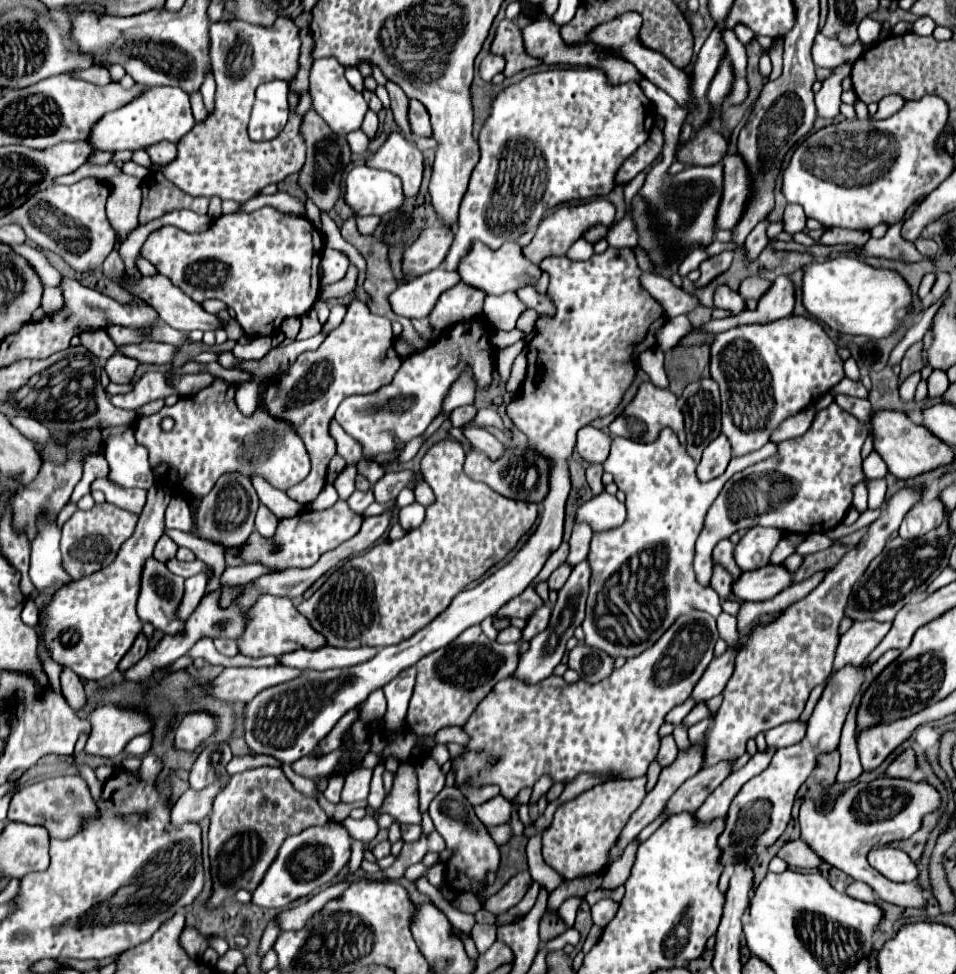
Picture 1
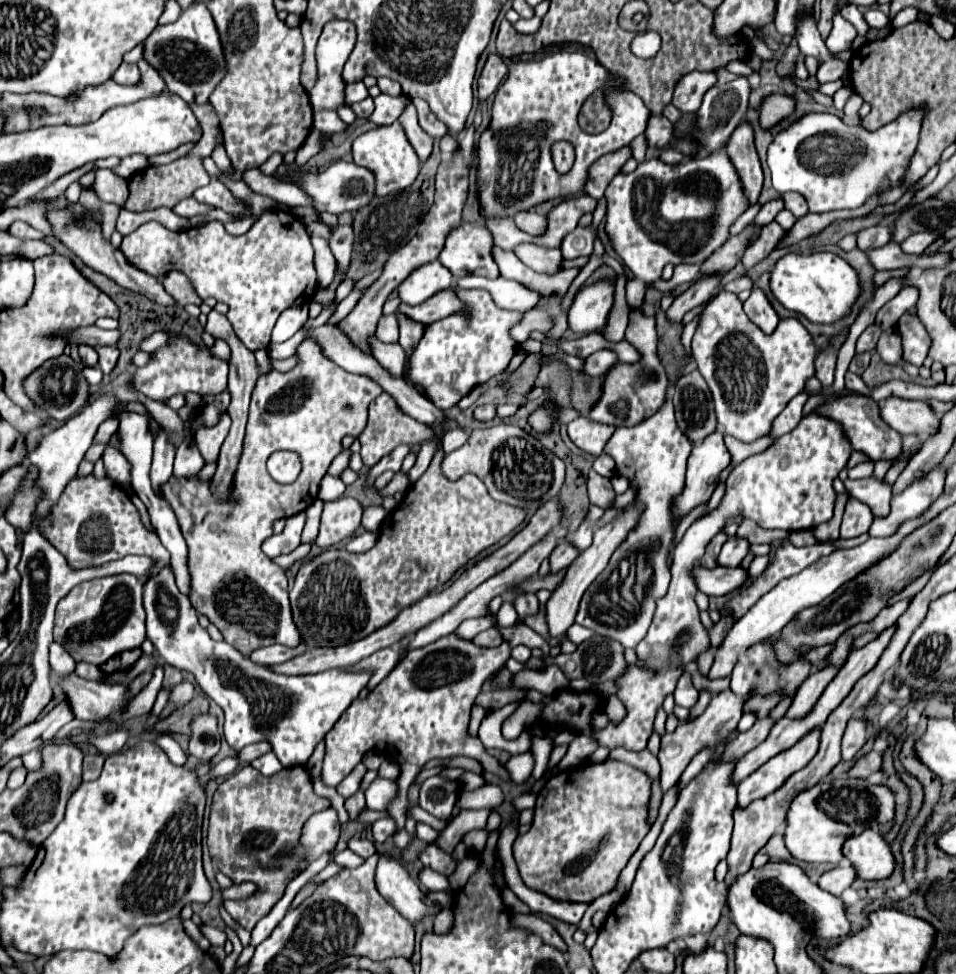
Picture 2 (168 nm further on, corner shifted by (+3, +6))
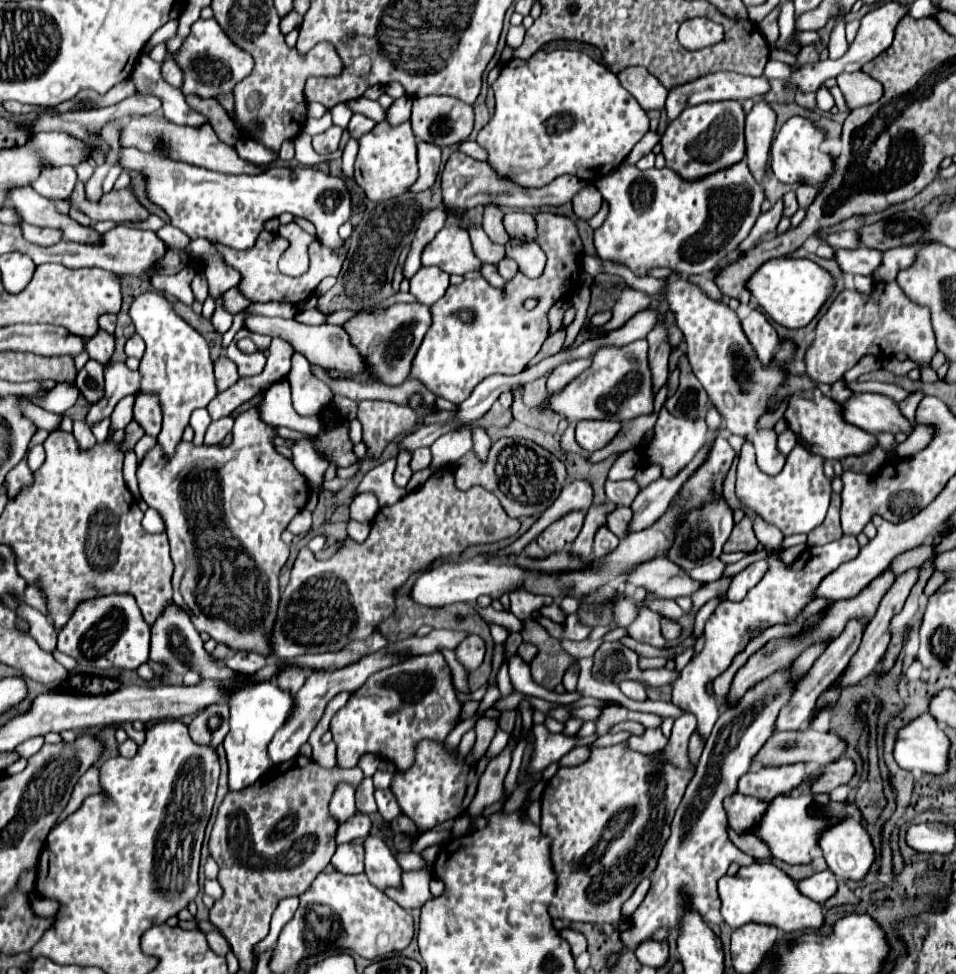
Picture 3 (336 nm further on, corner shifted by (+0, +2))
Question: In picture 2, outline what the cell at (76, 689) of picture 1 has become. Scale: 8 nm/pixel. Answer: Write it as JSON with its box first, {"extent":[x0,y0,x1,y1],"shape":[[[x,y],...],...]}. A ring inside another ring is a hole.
{"extent":[50,642,74,676],"shape":[[[52,642],[50,644],[50,666],[58,676],[66,676],[74,672],[74,658],[58,642]]]}

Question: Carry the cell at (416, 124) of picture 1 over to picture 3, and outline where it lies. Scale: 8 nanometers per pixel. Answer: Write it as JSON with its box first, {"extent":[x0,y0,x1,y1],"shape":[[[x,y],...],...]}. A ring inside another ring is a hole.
{"extent":[411,98,473,146],"shape":[[[415,98],[411,124],[419,140],[437,146],[459,144],[473,130],[473,108],[455,98]]]}

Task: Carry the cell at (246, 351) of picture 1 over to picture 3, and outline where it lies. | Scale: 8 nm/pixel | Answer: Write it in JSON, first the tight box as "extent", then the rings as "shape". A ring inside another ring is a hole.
{"extent":[211,298,233,336],"shape":[[[221,298],[217,300],[217,310],[215,310],[211,322],[213,322],[213,328],[215,328],[221,336],[223,336],[223,334],[231,328],[231,324],[233,324],[233,316],[231,316],[229,312],[223,310],[223,306],[221,306]]]}

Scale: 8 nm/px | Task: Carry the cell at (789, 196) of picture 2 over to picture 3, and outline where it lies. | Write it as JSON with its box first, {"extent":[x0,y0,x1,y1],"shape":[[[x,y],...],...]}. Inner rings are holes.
{"extent":[797,186,817,208],"shape":[[[799,186],[797,188],[797,202],[799,202],[799,208],[807,208],[813,200],[815,200],[815,196],[817,196],[817,190],[813,190],[811,186]]]}

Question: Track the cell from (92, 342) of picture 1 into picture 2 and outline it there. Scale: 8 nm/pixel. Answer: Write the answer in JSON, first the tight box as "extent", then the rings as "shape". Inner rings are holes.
{"extent":[78,346,98,368],"shape":[[[80,346],[78,348],[78,354],[80,354],[80,360],[82,360],[82,364],[84,366],[88,366],[88,368],[94,368],[96,364],[98,364],[98,354],[96,354],[96,350],[92,348],[92,346]]]}

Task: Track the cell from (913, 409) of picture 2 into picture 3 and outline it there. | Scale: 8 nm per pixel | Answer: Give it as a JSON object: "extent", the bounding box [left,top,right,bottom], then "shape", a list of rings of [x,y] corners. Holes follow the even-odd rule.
{"extent":[843,394,915,434],"shape":[[[855,394],[851,400],[843,402],[845,420],[871,432],[871,434],[911,434],[915,426],[901,414],[899,404],[883,394]]]}

